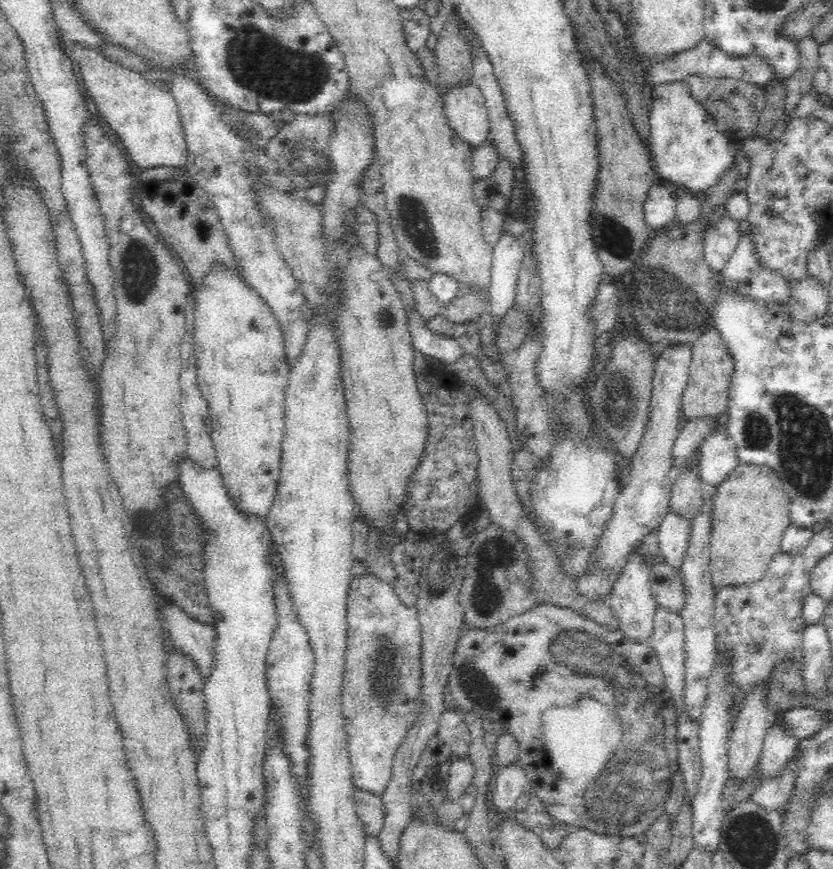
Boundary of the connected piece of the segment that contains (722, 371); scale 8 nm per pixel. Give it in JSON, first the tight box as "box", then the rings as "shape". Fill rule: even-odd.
{"box":[680,330,732,423],"shape":[[[717,330],[702,333],[689,350],[688,372],[680,396],[681,423],[694,423],[699,420],[716,421],[727,412],[727,390],[732,374],[732,359]]]}

